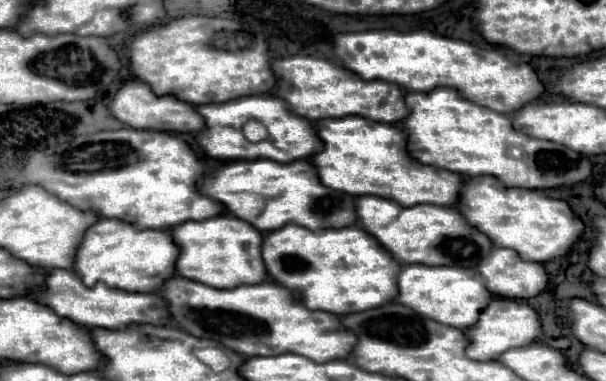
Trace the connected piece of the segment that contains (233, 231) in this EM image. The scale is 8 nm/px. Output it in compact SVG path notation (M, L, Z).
M222 213L218 217L204 219L204 221L186 221L178 227L174 227L172 235L174 235L176 243L180 245L180 257L176 263L180 277L186 277L192 281L202 281L204 285L214 285L218 289L232 289L238 285L258 285L258 281L268 279L266 267L262 265L262 237L264 235L258 229L254 229L250 223L238 219L230 213Z

